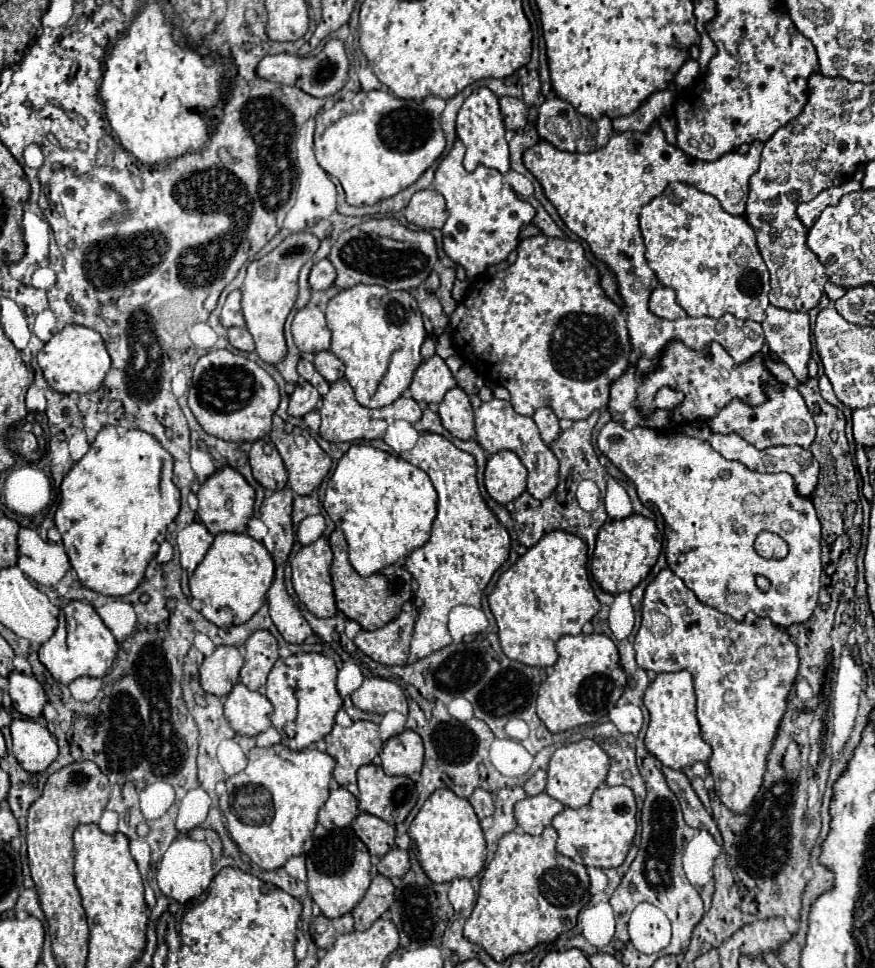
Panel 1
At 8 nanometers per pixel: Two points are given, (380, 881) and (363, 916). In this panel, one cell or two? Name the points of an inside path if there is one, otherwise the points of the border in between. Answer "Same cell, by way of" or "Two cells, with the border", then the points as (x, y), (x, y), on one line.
Same cell, by way of (368, 909)

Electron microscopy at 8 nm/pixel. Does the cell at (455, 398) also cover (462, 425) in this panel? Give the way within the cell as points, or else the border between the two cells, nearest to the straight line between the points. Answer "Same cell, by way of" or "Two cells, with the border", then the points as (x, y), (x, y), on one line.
Same cell, by way of (457, 413)

